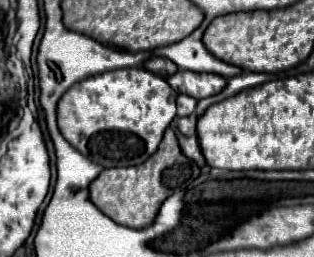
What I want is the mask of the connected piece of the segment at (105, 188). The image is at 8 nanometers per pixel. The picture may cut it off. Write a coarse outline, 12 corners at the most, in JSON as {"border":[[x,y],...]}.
{"border":[[168,127],[138,167],[104,169],[92,203],[126,227],[154,223],[200,169]]}

